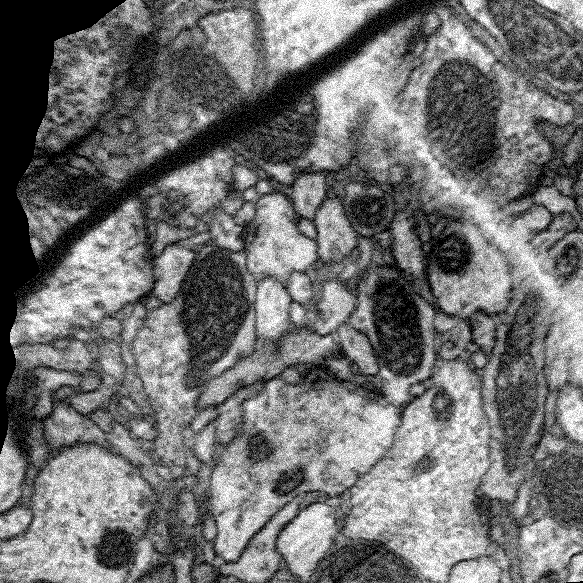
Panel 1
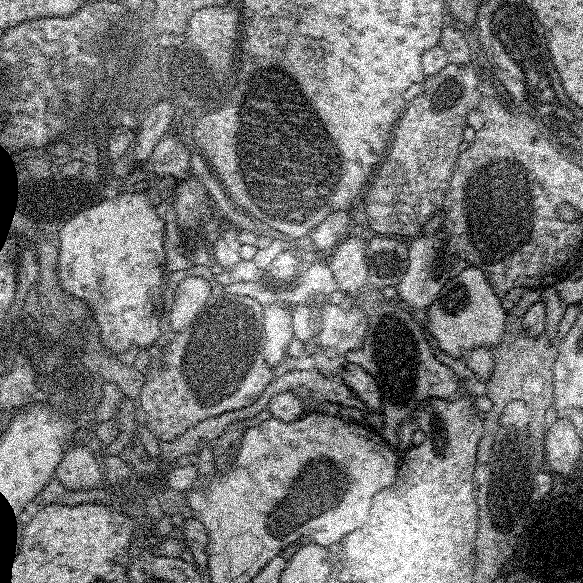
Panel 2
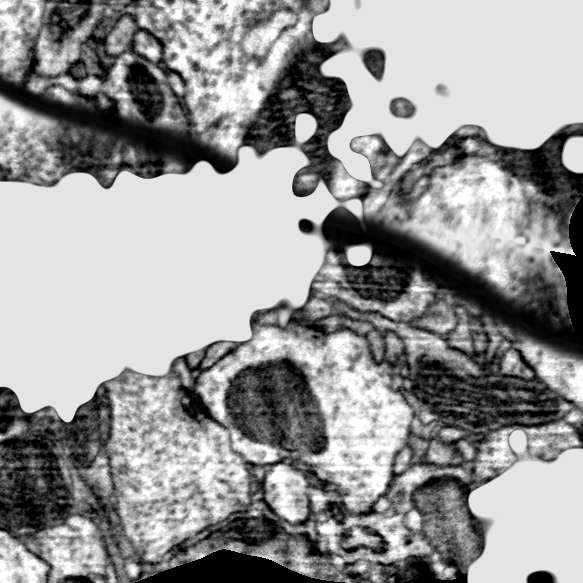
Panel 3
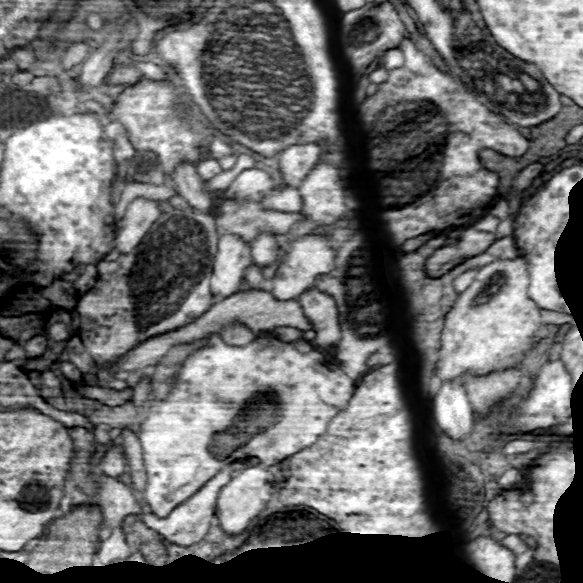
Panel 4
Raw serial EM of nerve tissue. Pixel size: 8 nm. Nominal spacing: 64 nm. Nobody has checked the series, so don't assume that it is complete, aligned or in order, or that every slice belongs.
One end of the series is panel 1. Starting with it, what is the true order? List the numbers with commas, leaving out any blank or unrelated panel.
1, 4, 2, 3

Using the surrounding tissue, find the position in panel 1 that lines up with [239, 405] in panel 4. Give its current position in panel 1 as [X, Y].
[299, 439]

